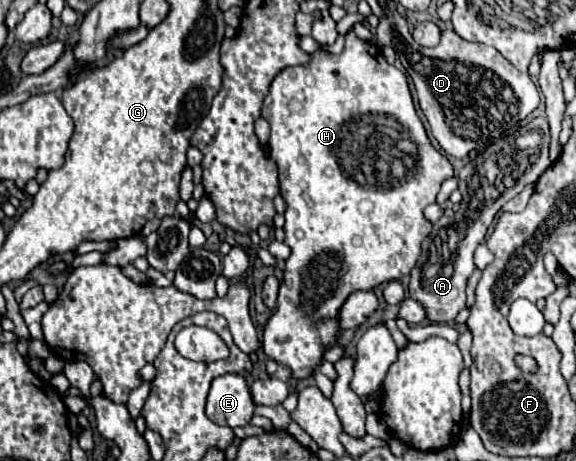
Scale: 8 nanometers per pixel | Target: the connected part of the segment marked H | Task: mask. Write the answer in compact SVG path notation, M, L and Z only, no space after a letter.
M350 28L346 34L346 42L344 42L344 50L336 56L324 50L316 50L310 54L310 62L306 66L292 66L292 68L284 68L270 84L270 92L264 98L264 106L262 106L262 118L270 124L270 140L268 140L268 150L270 150L270 158L276 162L278 166L278 180L280 180L280 194L286 200L286 212L284 212L284 244L290 246L292 254L288 256L286 264L284 264L284 280L280 282L280 292L278 292L278 306L276 312L272 314L272 318L268 320L266 328L264 328L264 340L262 340L262 350L264 356L270 360L276 360L278 364L284 364L290 368L290 378L296 382L308 380L312 378L312 374L318 370L318 366L324 360L324 352L328 348L332 348L340 334L342 328L338 326L338 306L342 306L342 302L346 302L346 298L356 292L356 290L372 290L384 282L392 282L402 278L404 274L410 274L410 270L416 266L416 260L420 256L420 246L422 240L430 234L432 224L424 218L424 208L432 202L436 202L436 194L440 190L442 180L454 176L452 172L452 164L448 162L448 158L444 154L440 154L428 140L426 130L422 126L422 120L418 118L416 110L414 110L414 102L412 102L412 94L410 94L410 86L408 86L408 78L396 68L390 66L380 48L360 40L354 30Z

